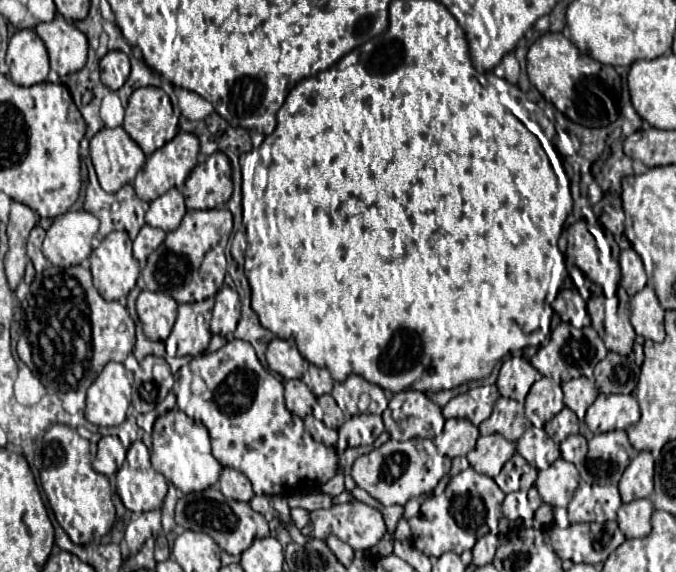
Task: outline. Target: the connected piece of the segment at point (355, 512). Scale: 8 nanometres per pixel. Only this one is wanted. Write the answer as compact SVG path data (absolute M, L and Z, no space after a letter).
M348 502L336 504L328 510L314 510L310 512L310 522L314 526L314 538L324 540L328 534L336 534L354 550L368 550L386 534L382 512L364 502Z

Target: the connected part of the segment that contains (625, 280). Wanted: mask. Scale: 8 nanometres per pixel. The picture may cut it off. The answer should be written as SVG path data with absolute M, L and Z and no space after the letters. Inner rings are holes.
M632 248L622 250L620 270L620 286L628 292L628 296L634 296L646 286L646 272L644 272L642 258Z

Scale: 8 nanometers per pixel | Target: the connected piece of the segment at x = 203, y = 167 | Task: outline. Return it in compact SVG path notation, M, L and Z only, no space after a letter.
M223 152L212 154L204 164L198 164L186 180L186 206L192 210L218 208L232 196L231 165Z

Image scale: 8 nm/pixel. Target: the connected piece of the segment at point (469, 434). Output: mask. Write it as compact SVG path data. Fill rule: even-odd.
M460 418L446 420L442 438L440 436L436 438L438 452L444 452L448 458L466 456L472 448L475 448L478 437L479 430L472 422L460 420Z

